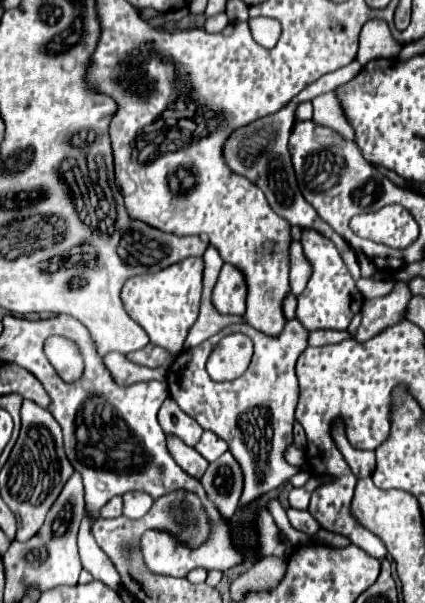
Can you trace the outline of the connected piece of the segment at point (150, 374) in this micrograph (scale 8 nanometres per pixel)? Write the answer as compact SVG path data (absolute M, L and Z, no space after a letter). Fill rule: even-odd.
M116 351L106 353L104 363L106 363L106 369L110 371L110 375L114 375L114 379L120 385L134 385L138 381L166 381L164 369L146 369L146 367L134 365Z

